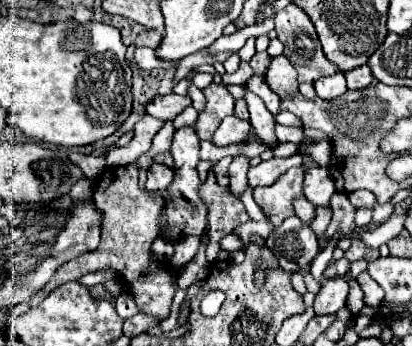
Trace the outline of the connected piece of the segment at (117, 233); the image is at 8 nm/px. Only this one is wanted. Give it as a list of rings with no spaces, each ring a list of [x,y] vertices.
[[[130,163],[130,165],[122,165],[122,167],[106,167],[100,173],[100,177],[94,185],[94,201],[96,201],[96,207],[104,213],[102,241],[100,241],[98,249],[84,253],[84,255],[76,257],[74,261],[64,263],[52,275],[52,281],[48,281],[48,285],[44,285],[44,289],[40,289],[30,299],[30,305],[36,307],[40,301],[44,301],[48,297],[50,291],[60,287],[62,283],[80,279],[82,275],[92,273],[92,271],[112,267],[118,271],[122,283],[132,287],[136,305],[142,313],[150,313],[160,321],[166,319],[170,313],[170,305],[172,305],[172,297],[174,297],[176,287],[174,287],[174,279],[168,271],[168,265],[158,261],[150,253],[150,245],[154,243],[154,239],[160,233],[158,221],[160,221],[160,211],[164,207],[164,199],[156,193],[142,191],[138,187],[138,169]]]

